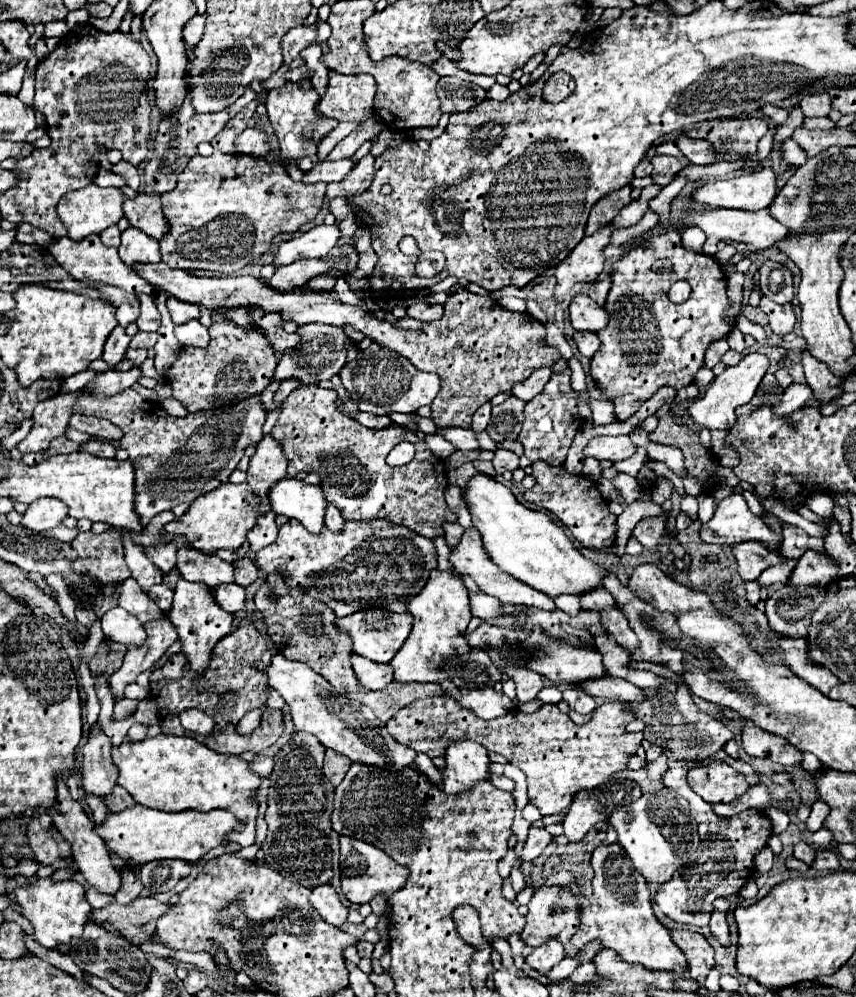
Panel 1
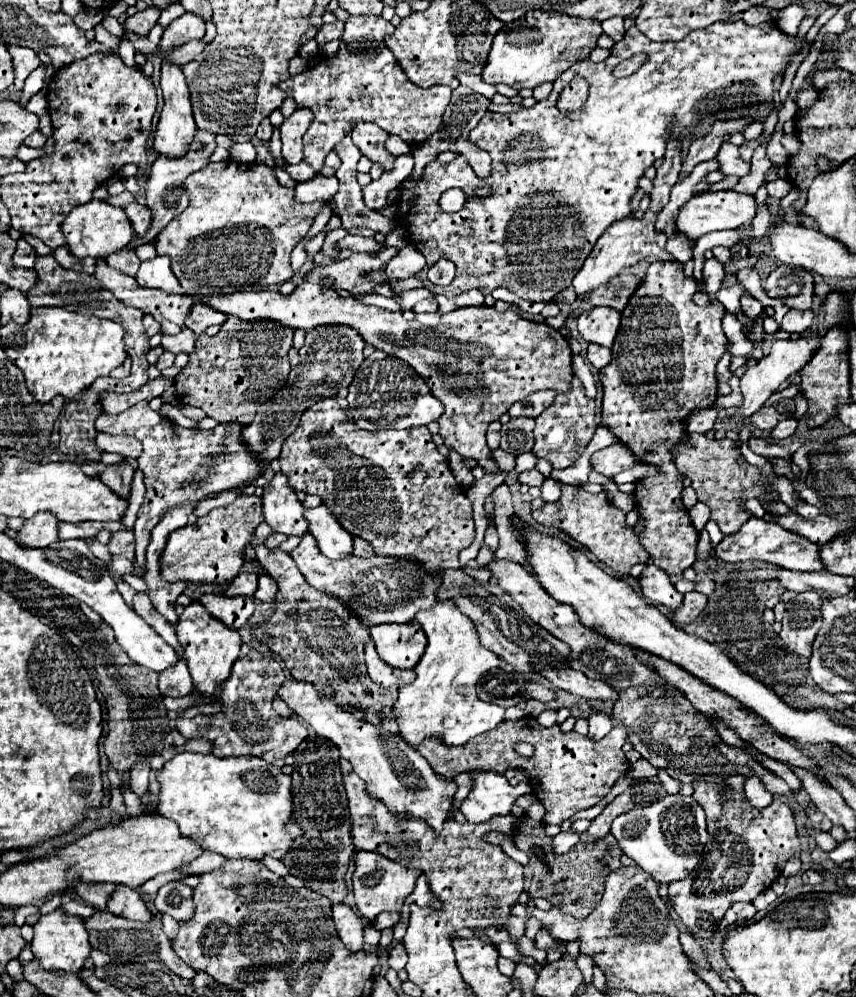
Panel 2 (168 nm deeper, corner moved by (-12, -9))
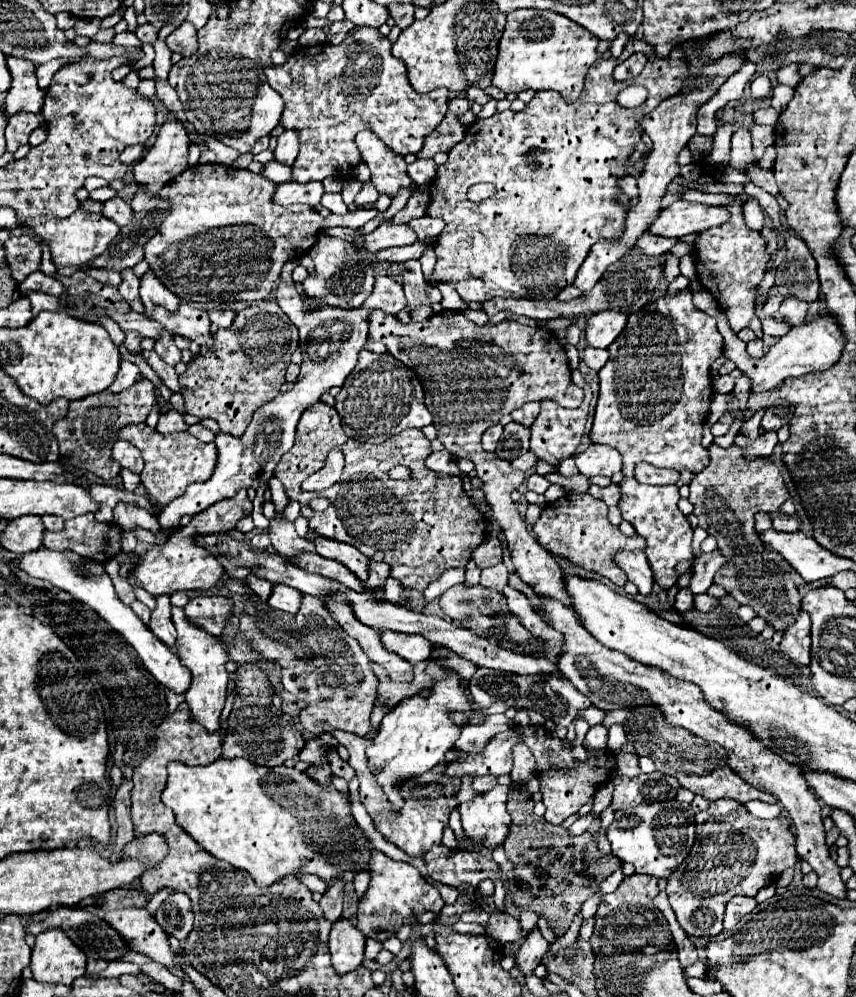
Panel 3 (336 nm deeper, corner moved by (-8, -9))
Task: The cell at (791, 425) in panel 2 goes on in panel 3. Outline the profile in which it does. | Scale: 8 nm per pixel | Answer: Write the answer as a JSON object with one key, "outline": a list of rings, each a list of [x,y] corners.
{"outline":[[[763,432],[759,438],[751,440],[745,436],[737,436],[735,444],[741,448],[741,456],[747,460],[755,460],[755,458],[769,458],[773,454],[773,448],[777,446],[777,434],[775,432]]]}

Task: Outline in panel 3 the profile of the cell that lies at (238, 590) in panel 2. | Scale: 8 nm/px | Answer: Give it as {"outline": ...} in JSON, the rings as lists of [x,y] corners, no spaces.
{"outline":[[[249,576],[247,578],[247,586],[255,592],[255,596],[261,600],[261,602],[267,602],[269,600],[269,592],[273,590],[273,584],[269,584],[267,580],[261,580],[257,576]]]}

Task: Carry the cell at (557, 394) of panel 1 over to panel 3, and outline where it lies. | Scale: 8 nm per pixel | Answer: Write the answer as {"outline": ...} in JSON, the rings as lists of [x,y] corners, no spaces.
{"outline":[[[543,400],[541,412],[539,412],[535,424],[531,426],[531,452],[537,458],[557,466],[561,460],[575,454],[575,450],[583,438],[585,422],[587,422],[587,406],[581,406],[577,410],[567,410],[553,400]]]}

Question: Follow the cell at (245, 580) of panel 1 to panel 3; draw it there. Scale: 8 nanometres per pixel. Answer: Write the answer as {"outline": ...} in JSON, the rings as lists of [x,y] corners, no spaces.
{"outline":[[[277,584],[273,588],[273,594],[271,598],[267,600],[267,604],[275,610],[283,610],[283,612],[289,612],[295,616],[295,612],[301,608],[301,592],[297,592],[295,588],[289,588],[289,586],[283,586],[283,584]]]}

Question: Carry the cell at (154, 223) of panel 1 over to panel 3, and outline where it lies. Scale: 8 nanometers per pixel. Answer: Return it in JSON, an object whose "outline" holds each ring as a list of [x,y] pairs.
{"outline":[[[115,196],[115,198],[107,200],[107,202],[103,204],[101,214],[109,216],[109,220],[117,222],[119,226],[125,226],[125,224],[129,224],[129,222],[133,220],[133,210],[131,210],[131,208],[129,208],[129,204],[125,204],[119,196]]]}

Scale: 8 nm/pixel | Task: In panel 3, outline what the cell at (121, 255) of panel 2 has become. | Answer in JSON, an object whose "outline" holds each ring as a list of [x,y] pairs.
{"outline":[[[131,270],[121,272],[121,274],[123,274],[123,282],[121,282],[121,286],[119,286],[119,292],[121,292],[123,300],[129,302],[129,306],[131,306],[133,310],[141,312],[141,302],[139,302],[139,280],[137,280],[137,276],[135,276]]]}

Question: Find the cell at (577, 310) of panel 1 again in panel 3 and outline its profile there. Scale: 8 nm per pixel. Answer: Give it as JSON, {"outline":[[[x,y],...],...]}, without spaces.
{"outline":[[[605,310],[597,312],[587,320],[587,342],[593,348],[607,348],[617,340],[617,336],[623,332],[627,324],[627,314]]]}

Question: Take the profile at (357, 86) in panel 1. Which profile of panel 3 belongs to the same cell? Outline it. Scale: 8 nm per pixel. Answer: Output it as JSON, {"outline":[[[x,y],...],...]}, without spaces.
{"outline":[[[369,130],[357,134],[357,146],[365,164],[371,170],[371,182],[379,194],[395,198],[401,188],[415,190],[417,184],[407,174],[407,164],[401,156],[393,154],[377,136]]]}

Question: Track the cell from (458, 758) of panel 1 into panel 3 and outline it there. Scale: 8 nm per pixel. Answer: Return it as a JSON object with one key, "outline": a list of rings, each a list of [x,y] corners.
{"outline":[[[497,784],[491,792],[459,804],[463,830],[469,838],[481,840],[487,848],[497,848],[509,834],[511,816],[507,812],[507,786]]]}

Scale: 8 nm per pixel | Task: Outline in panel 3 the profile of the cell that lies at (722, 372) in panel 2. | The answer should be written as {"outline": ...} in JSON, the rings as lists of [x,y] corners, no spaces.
{"outline":[[[717,376],[713,382],[713,390],[719,394],[731,394],[733,388],[735,388],[733,376]]]}

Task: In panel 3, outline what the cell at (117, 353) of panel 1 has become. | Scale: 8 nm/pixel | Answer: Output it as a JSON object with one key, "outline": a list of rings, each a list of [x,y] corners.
{"outline":[[[123,360],[123,362],[121,362],[121,370],[119,370],[115,382],[109,386],[109,392],[113,392],[113,394],[123,392],[125,388],[129,388],[129,386],[135,384],[137,376],[139,376],[139,368],[137,368],[133,362]]]}

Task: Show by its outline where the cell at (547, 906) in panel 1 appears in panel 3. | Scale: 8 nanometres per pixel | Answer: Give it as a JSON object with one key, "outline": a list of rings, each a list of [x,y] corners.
{"outline":[[[531,932],[515,956],[517,968],[523,974],[531,974],[541,964],[541,958],[547,950],[549,950],[549,942],[541,936],[541,932]]]}

